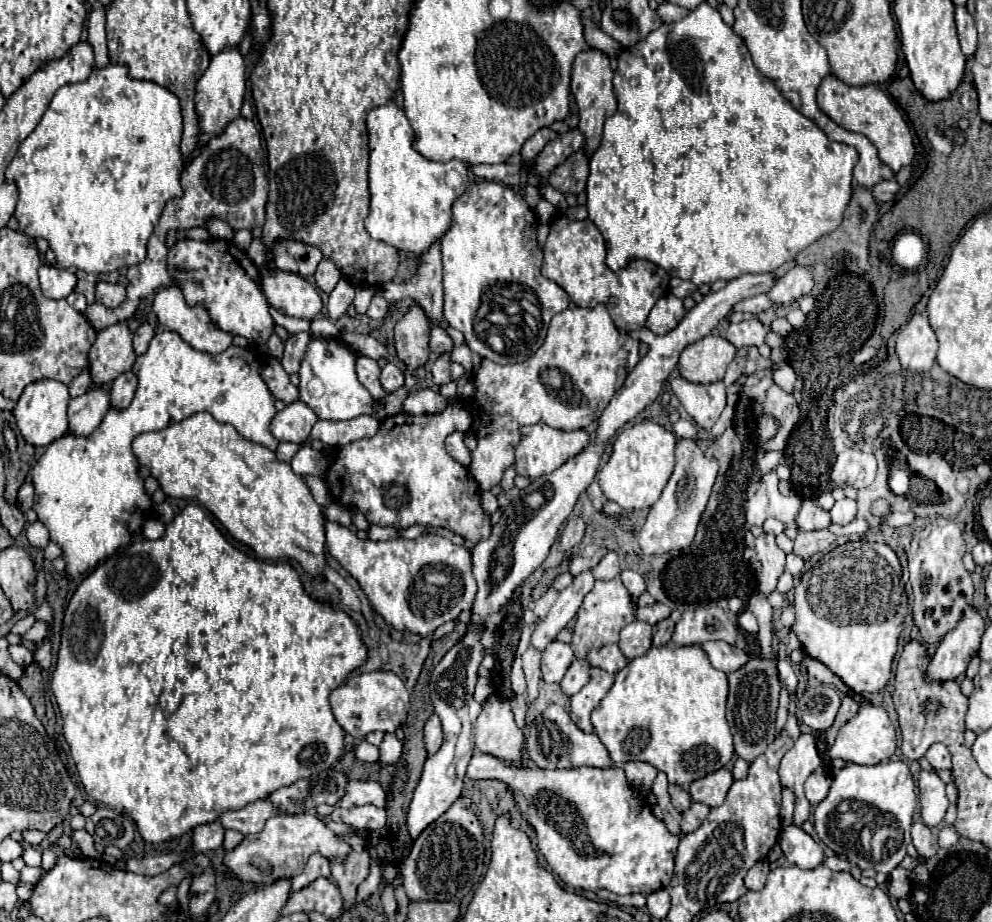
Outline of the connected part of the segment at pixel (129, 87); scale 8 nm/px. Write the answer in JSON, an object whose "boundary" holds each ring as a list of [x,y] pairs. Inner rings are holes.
{"boundary":[[[107,63],[105,67],[99,67],[99,69],[95,67],[93,73],[89,75],[89,79],[85,79],[83,83],[73,83],[73,85],[61,87],[55,93],[53,101],[49,103],[39,125],[21,143],[15,159],[9,163],[9,167],[5,171],[5,179],[9,183],[15,183],[17,191],[19,191],[19,195],[17,195],[19,201],[17,201],[17,209],[15,209],[15,219],[19,221],[19,229],[31,239],[49,241],[49,247],[53,249],[59,265],[65,269],[71,269],[71,271],[83,269],[89,273],[111,273],[111,271],[117,271],[121,267],[141,263],[145,259],[147,241],[153,233],[153,227],[155,227],[163,207],[165,207],[165,201],[183,195],[183,189],[179,183],[179,175],[183,171],[183,155],[179,151],[179,141],[181,141],[181,133],[183,133],[183,115],[181,115],[179,99],[173,93],[169,93],[165,87],[151,83],[151,81],[131,79],[127,73],[129,73],[127,65]]]}

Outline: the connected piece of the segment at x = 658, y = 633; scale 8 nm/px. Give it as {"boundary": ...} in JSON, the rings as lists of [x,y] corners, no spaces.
{"boundary":[[[663,619],[661,623],[655,625],[655,633],[653,633],[653,647],[663,647],[671,643],[671,635],[673,635],[673,627],[675,623],[671,619]]]}

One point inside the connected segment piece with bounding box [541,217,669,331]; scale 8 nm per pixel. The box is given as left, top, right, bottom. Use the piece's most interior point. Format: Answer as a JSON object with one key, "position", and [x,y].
{"position":[575,251]}

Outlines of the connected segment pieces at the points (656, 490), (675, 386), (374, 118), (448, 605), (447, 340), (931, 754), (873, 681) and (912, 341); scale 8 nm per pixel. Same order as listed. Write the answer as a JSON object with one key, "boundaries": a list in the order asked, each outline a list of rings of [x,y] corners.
{"boundaries":[[[[643,421],[633,425],[631,429],[621,431],[621,435],[613,443],[613,453],[607,465],[599,471],[599,485],[609,501],[615,501],[623,511],[643,511],[649,509],[661,495],[667,485],[675,457],[675,435],[661,425],[651,421]]],[[[677,377],[671,381],[671,389],[699,427],[711,429],[719,419],[721,411],[725,409],[723,381],[711,385],[695,385]]],[[[389,101],[367,115],[369,131],[369,191],[371,211],[365,229],[373,239],[395,245],[407,255],[419,257],[449,229],[451,205],[467,189],[467,165],[463,161],[429,161],[413,149],[413,129],[405,111]]],[[[339,523],[325,525],[327,551],[359,581],[373,609],[401,631],[419,635],[433,633],[439,625],[455,621],[463,611],[473,609],[477,583],[471,573],[471,553],[439,535],[417,539],[369,541],[357,539]]],[[[435,325],[431,329],[431,341],[429,341],[429,349],[435,355],[451,355],[451,351],[455,349],[453,339],[445,333],[445,329],[441,329],[439,325]]],[[[933,743],[927,751],[927,761],[933,765],[935,771],[939,769],[951,769],[951,753],[943,743]]],[[[849,541],[841,547],[835,547],[831,553],[823,555],[811,567],[809,585],[805,577],[795,587],[795,623],[793,631],[797,633],[805,653],[825,667],[829,667],[849,689],[859,695],[881,691],[891,679],[891,665],[897,653],[897,639],[903,631],[903,619],[907,615],[907,597],[901,583],[901,565],[895,551],[883,543],[869,541]]],[[[915,313],[911,321],[897,331],[897,355],[905,371],[931,371],[937,355],[937,337],[927,321],[927,313]]]]}

